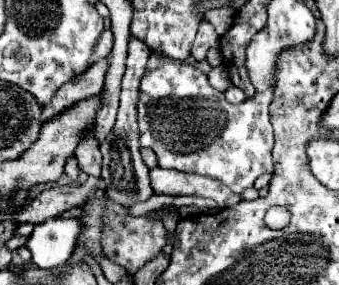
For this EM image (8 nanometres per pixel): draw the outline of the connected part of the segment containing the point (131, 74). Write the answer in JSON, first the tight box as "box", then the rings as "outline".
{"box":[100,37,154,205],"outline":[[[130,37],[128,45],[128,61],[126,61],[126,73],[122,77],[122,95],[120,95],[120,109],[114,123],[114,129],[108,133],[108,139],[100,145],[100,151],[104,155],[102,159],[102,177],[106,179],[106,195],[122,205],[134,205],[136,201],[146,201],[154,195],[150,187],[148,167],[144,165],[140,157],[140,131],[138,131],[138,119],[136,119],[136,103],[140,99],[140,79],[146,71],[148,61],[148,47],[136,39]]]}

